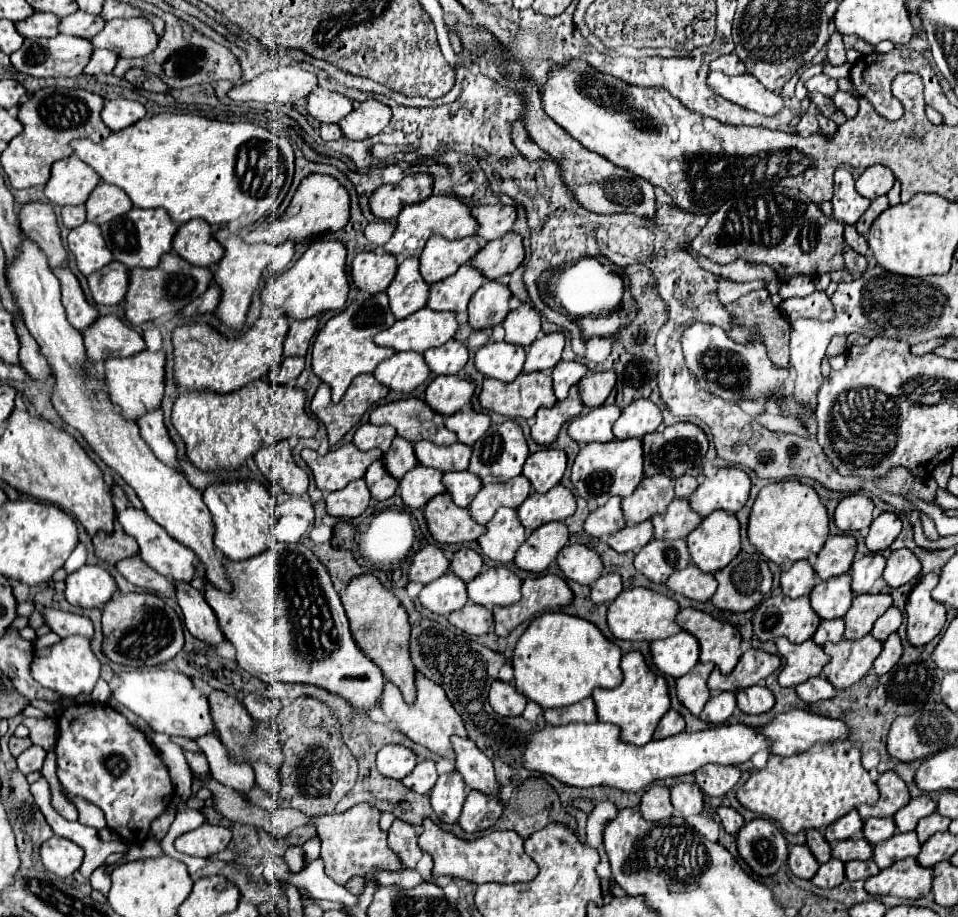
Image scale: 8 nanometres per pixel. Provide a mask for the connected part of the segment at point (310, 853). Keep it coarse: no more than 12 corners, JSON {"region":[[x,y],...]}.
{"region":[[319,838],[311,840],[303,846],[305,864],[309,866],[319,858]]}

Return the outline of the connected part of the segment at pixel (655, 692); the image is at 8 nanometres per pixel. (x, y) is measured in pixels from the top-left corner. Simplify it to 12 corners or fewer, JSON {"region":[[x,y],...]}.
{"region":[[639,652],[623,682],[593,692],[597,720],[643,746],[669,710],[667,682]]}

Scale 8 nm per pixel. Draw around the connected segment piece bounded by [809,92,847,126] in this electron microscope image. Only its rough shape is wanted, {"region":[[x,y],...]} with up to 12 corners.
{"region":[[813,92],[809,100],[825,118],[845,124],[847,118],[831,106],[831,98]]}

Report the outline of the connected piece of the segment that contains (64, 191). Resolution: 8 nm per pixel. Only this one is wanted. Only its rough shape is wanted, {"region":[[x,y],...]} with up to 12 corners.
{"region":[[77,156],[59,160],[45,196],[59,206],[85,204],[99,176]]}

